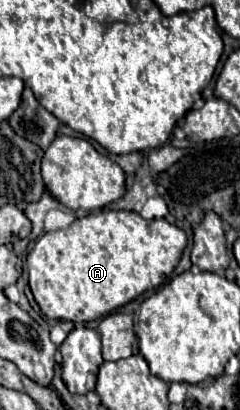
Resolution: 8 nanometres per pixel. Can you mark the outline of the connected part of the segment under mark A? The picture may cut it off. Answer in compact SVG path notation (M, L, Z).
M93 211L87 217L75 219L67 229L43 233L37 239L35 247L27 255L29 287L41 313L49 319L69 319L73 323L101 319L127 305L141 293L163 285L171 271L177 267L185 245L185 231L165 219L147 221L133 211Z

